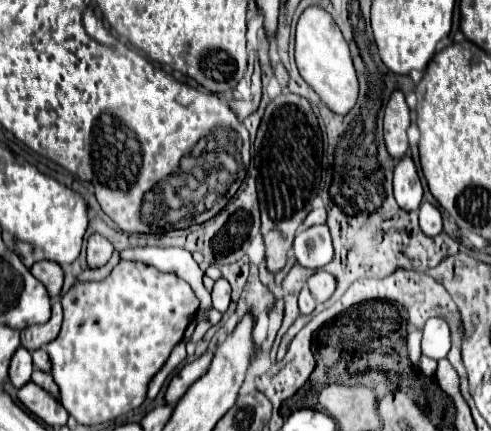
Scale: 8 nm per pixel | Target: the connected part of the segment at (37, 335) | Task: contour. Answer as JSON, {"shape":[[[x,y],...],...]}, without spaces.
{"shape":[[[54,300],[52,302],[52,316],[48,322],[44,324],[32,324],[30,328],[24,328],[20,332],[20,338],[22,338],[22,346],[28,350],[28,352],[34,352],[38,348],[44,348],[50,340],[54,340],[60,332],[60,326],[62,326],[62,306],[60,306],[60,300]]]}

